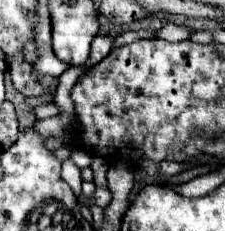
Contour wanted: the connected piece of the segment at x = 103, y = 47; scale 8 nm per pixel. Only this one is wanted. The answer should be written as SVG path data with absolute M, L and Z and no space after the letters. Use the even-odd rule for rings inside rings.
M96 36L94 42L92 42L92 54L90 54L90 60L88 64L96 64L100 62L112 48L112 38L110 36Z

